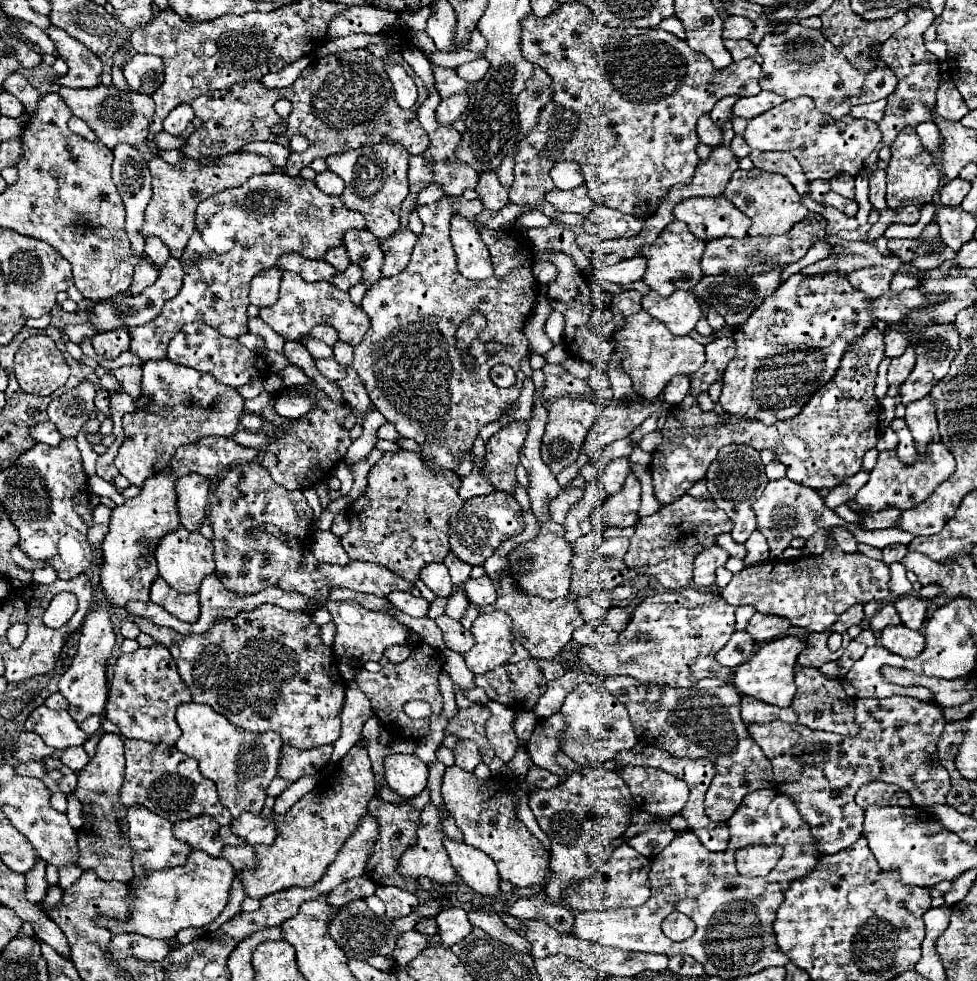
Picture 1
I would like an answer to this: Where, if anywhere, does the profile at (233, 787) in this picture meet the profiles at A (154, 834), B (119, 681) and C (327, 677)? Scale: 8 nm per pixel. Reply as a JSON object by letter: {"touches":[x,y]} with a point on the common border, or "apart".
{"A":"apart","B":{"touches":[176,721]},"C":{"touches":[238,725]}}

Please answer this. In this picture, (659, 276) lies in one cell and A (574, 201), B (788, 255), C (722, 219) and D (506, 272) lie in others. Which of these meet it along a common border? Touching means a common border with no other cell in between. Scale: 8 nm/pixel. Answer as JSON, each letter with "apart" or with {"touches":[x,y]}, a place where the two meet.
{"A":"apart","B":{"touches":[700,259]},"C":{"touches":[689,229]},"D":"apart"}

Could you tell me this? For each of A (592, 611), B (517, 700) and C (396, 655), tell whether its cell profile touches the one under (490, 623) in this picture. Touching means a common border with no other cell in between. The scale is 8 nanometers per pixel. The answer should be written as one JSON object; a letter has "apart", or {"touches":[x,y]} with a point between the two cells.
{"A":"apart","B":{"touches":[491,669]},"C":"apart"}

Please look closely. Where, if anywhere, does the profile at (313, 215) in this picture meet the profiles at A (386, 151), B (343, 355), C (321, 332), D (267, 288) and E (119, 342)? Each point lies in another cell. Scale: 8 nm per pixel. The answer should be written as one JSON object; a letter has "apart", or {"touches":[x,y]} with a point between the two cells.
{"A":{"touches":[355,210]},"B":"apart","C":"apart","D":{"touches":[253,277]},"E":{"touches":[130,338]}}

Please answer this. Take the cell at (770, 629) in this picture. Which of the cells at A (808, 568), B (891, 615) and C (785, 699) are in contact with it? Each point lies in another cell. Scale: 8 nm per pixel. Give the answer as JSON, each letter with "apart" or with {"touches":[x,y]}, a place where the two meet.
{"A":{"touches":[775,616]},"B":"apart","C":{"touches":[772,638]}}

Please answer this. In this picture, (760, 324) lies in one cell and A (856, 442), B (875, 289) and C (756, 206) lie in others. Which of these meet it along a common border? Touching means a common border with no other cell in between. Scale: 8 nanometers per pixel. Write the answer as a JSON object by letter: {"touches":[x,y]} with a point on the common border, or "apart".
{"A":{"touches":[811,395]},"B":{"touches":[864,293]},"C":"apart"}

